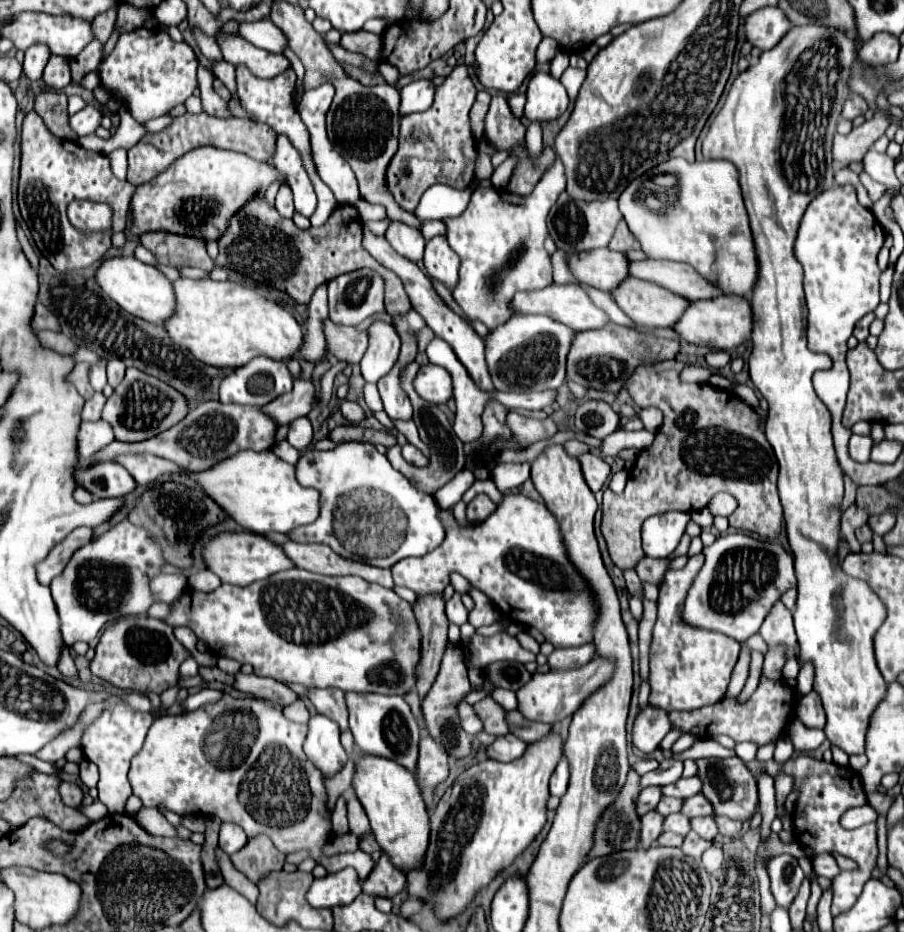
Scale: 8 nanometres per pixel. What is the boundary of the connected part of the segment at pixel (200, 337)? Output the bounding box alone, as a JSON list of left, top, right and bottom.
[163,279,303,367]

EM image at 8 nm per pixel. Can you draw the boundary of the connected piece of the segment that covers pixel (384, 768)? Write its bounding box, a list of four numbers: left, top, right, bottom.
[353,753,429,873]

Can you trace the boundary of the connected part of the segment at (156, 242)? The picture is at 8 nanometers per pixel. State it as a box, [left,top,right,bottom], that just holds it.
[141,231,215,273]

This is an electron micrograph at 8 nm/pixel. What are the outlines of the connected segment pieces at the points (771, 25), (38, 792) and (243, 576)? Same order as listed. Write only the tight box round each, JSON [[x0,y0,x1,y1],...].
[[745,7,791,51],[5,771,91,831],[203,533,295,585]]

